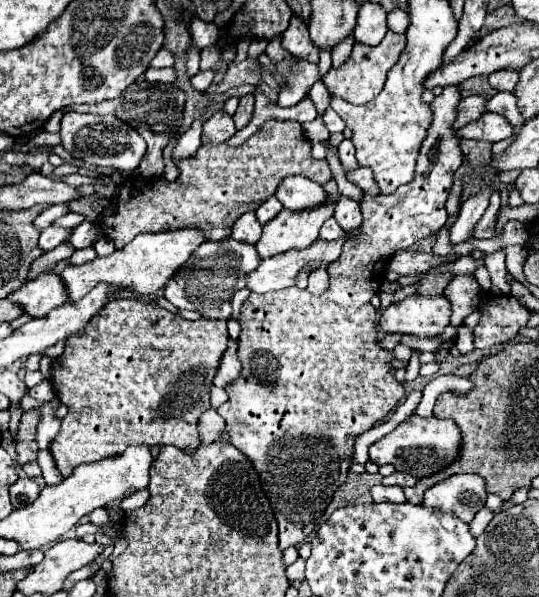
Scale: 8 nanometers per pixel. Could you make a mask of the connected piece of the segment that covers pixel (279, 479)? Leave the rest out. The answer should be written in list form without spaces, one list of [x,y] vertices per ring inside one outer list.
[[[447,86],[443,94],[431,102],[433,122],[425,142],[421,144],[413,182],[399,186],[393,194],[381,194],[377,198],[369,194],[363,196],[361,212],[365,218],[361,224],[361,234],[349,236],[337,262],[327,268],[327,292],[313,296],[297,286],[265,294],[253,292],[241,306],[239,324],[243,330],[239,336],[239,360],[243,364],[243,372],[225,388],[229,400],[221,404],[217,412],[227,422],[223,440],[229,440],[235,448],[239,448],[261,476],[263,490],[269,496],[275,520],[279,524],[281,550],[311,538],[321,524],[333,492],[347,478],[357,436],[371,430],[377,422],[391,414],[397,402],[405,396],[401,382],[393,378],[395,368],[389,364],[393,360],[393,352],[379,348],[377,310],[371,306],[371,296],[381,290],[385,280],[385,258],[409,248],[419,238],[435,234],[447,222],[445,200],[453,186],[453,174],[463,164],[459,138],[451,128],[459,100],[459,86]]]

